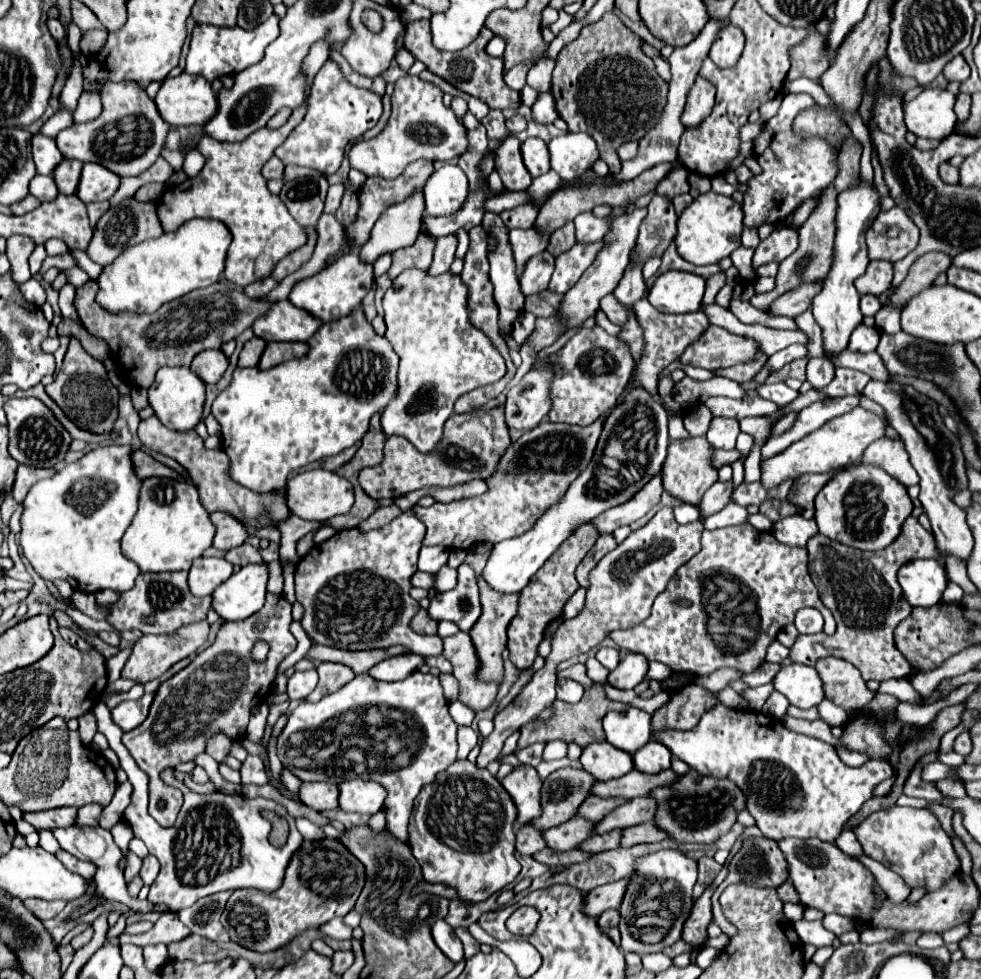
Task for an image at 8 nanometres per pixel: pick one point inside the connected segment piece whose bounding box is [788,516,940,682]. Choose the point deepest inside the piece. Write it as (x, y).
(860, 588)

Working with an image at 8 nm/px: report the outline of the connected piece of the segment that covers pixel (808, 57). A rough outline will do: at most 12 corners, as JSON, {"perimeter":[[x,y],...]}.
{"perimeter":[[810,30],[792,48],[788,76],[820,80],[830,66],[824,56],[824,36]]}

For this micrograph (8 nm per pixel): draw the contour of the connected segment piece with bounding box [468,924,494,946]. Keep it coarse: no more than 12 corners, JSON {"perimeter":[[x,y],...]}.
{"perimeter":[[470,924],[470,932],[480,944],[494,946],[488,936],[478,924]]}

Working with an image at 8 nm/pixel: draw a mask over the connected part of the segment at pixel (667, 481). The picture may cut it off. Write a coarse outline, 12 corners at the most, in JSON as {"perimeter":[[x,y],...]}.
{"perimeter":[[706,436],[672,440],[664,490],[688,504],[718,480]]}

